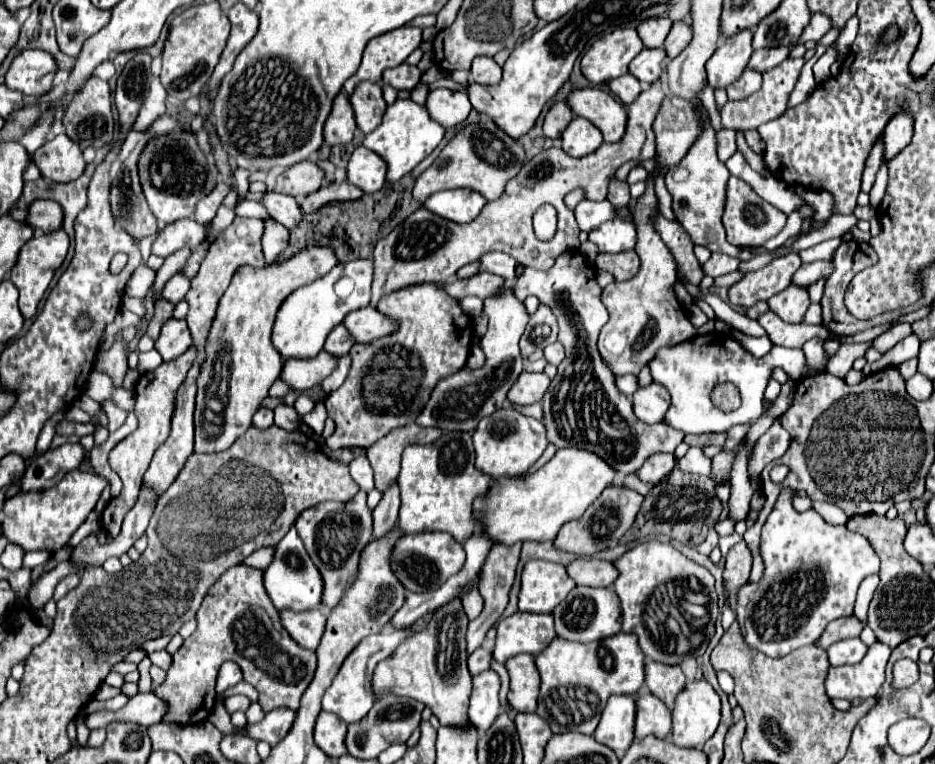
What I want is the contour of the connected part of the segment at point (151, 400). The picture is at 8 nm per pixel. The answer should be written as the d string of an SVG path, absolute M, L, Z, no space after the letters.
M194 345L182 353L178 359L166 361L162 365L158 365L156 369L140 375L136 387L136 407L134 413L138 417L138 429L128 435L126 439L122 439L112 451L110 451L110 467L122 477L124 487L122 493L114 499L110 499L110 503L106 505L104 513L102 513L102 527L106 529L108 535L116 537L120 531L120 525L124 521L124 515L134 507L136 499L138 499L138 491L142 485L142 475L146 473L146 467L150 465L150 459L154 455L154 451L166 441L166 435L170 435L170 417L174 411L174 397L176 397L176 389L182 385L186 373L190 371L192 363L194 363L196 351Z

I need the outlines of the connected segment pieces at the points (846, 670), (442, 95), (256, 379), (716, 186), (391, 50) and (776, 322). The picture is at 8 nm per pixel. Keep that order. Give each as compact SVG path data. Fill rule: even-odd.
M874 643L866 657L854 665L840 665L830 667L828 679L826 679L826 693L830 699L868 699L870 695L876 695L880 691L880 685L886 679L886 661L890 659L892 649L886 647L886 643Z
M452 89L430 91L426 107L428 107L430 117L446 129L462 123L468 117L468 113L472 111L468 93L466 91L452 91Z
M306 247L290 259L274 261L264 267L240 267L234 273L218 303L206 341L206 359L202 361L202 371L198 373L194 451L224 451L248 431L252 415L282 371L282 355L278 355L270 343L270 333L282 301L298 287L324 277L336 265L338 257L330 251L330 247Z
M704 125L702 135L694 141L686 157L668 169L666 173L666 187L672 195L672 211L676 215L676 221L686 229L686 233L692 237L694 245L704 245L712 253L720 251L726 255L734 255L740 261L748 261L754 257L752 249L738 249L726 241L726 233L722 227L722 211L724 211L724 199L726 199L726 181L730 173L724 163L716 157L716 133L712 125Z
M400 27L370 39L364 49L358 71L344 83L344 89L352 93L354 87L362 81L380 83L384 69L398 67L400 63L404 63L406 57L414 49L418 49L420 41L422 41L422 29L418 27Z
M772 311L760 315L758 323L766 329L774 345L784 345L784 347L794 347L794 349L802 349L802 345L812 337L820 337L820 339L830 337L830 333L822 325L792 325L792 323L782 321Z

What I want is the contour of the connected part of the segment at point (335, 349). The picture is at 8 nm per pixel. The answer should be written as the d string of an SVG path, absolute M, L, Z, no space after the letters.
M338 325L338 327L334 327L334 331L328 335L324 349L326 349L326 353L340 357L340 355L346 355L352 345L354 345L354 339L352 339L350 333L346 331L346 327L344 327L344 325Z

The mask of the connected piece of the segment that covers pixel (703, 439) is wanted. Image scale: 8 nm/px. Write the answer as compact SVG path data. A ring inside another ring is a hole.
M722 433L722 435L686 435L684 437L684 441L688 445L698 445L698 447L706 447L706 445L722 447L724 439L726 439L726 433Z

